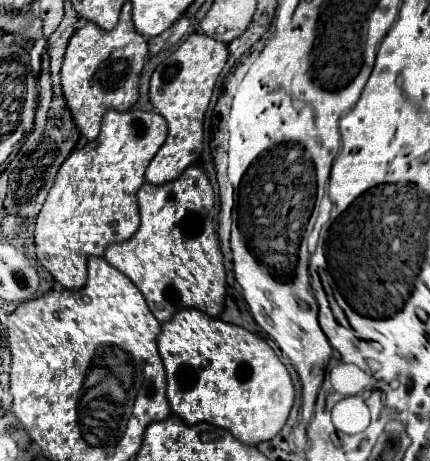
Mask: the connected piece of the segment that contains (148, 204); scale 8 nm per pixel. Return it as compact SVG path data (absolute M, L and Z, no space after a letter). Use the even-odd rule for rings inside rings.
M188 166L168 184L154 186L144 182L138 190L138 206L140 228L132 238L110 244L104 258L136 284L160 322L166 322L176 310L188 306L208 316L218 316L224 308L226 274L212 222L214 190L206 172L200 166Z

